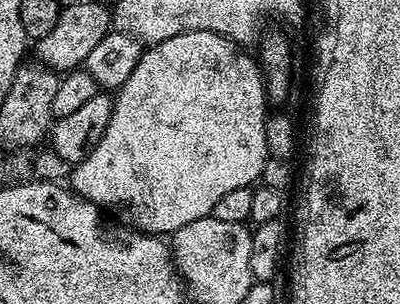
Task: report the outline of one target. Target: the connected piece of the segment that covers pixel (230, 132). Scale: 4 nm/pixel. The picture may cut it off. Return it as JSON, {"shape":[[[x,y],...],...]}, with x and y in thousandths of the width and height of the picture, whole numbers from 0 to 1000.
{"shape":[[[525,99],[458,105],[435,125],[415,125],[415,138],[395,138],[368,164],[353,168],[345,217],[335,217],[335,230],[315,257],[310,280],[288,306],[275,401],[255,454],[230,484],[215,523],[178,556],[175,615],[180,628],[273,701],[275,694],[293,697],[303,711],[298,720],[313,740],[338,750],[343,763],[428,770],[475,730],[495,730],[495,717],[528,711],[535,674],[555,655],[555,638],[570,635],[573,625],[638,609],[648,595],[655,546],[675,520],[665,493],[665,428],[660,424],[665,306],[648,207],[633,188],[628,197],[610,171],[618,168],[603,148],[583,132],[568,132],[555,112],[535,112]]]}

